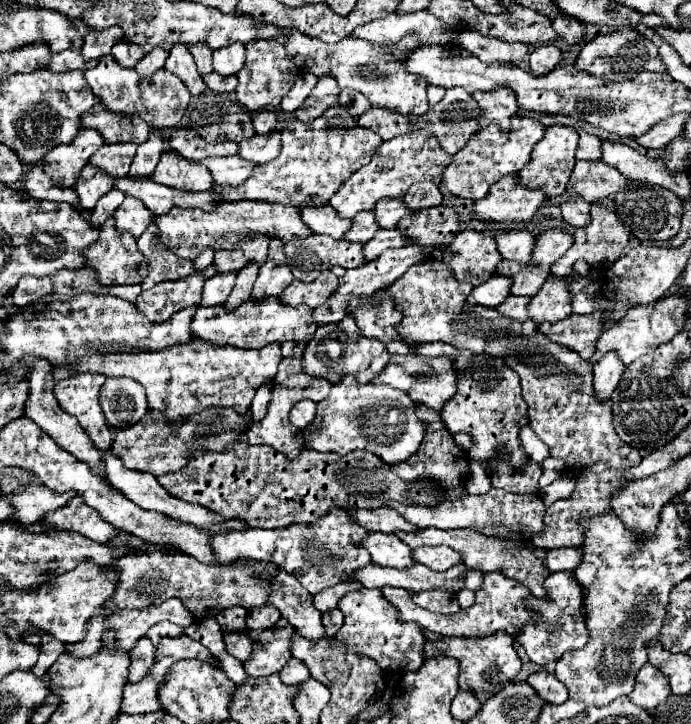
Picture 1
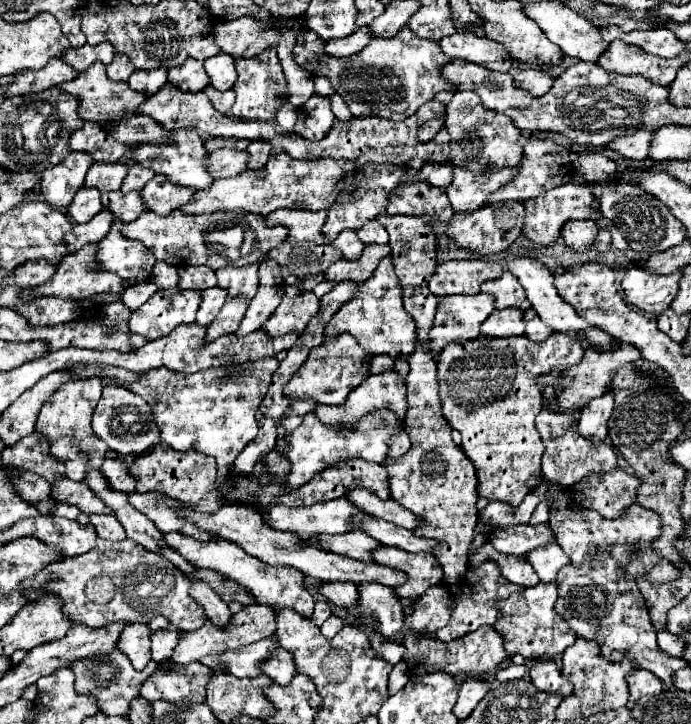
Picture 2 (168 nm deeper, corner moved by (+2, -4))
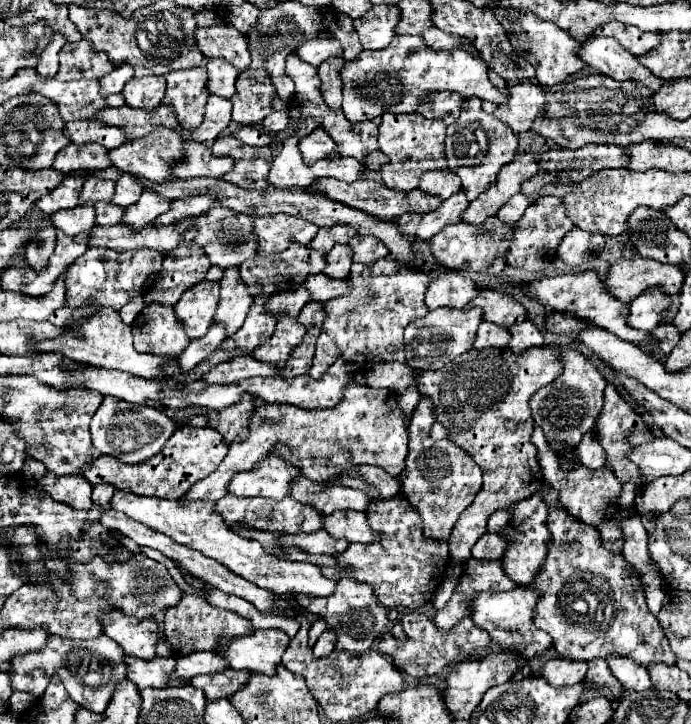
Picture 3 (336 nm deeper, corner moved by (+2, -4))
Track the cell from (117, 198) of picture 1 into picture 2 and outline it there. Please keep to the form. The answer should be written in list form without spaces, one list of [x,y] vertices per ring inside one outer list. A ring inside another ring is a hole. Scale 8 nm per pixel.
[[[103,210],[87,224],[73,224],[71,234],[67,232],[67,236],[63,238],[67,244],[67,254],[75,254],[85,244],[97,244],[101,238],[107,236],[109,228],[111,228],[111,214]]]

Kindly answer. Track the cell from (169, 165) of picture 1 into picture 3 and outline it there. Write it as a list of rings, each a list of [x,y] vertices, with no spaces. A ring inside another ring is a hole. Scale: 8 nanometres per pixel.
[[[143,190],[139,202],[135,202],[131,208],[125,210],[125,216],[121,222],[139,230],[145,224],[151,224],[155,220],[155,216],[167,212],[167,208],[171,208],[171,200],[163,200],[157,192]]]

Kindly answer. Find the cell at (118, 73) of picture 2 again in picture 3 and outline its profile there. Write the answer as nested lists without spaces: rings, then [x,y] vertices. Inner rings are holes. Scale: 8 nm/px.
[[[121,64],[111,74],[103,76],[99,80],[99,84],[101,84],[101,96],[109,96],[109,94],[121,92],[123,86],[125,86],[125,82],[129,82],[131,78],[133,78],[133,68],[127,66],[127,64]]]

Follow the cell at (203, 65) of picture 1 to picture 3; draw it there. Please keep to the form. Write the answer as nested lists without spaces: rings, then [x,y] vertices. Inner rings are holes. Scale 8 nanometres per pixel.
[[[203,66],[167,74],[167,92],[163,102],[175,108],[185,130],[193,130],[201,124],[207,96],[207,70]]]

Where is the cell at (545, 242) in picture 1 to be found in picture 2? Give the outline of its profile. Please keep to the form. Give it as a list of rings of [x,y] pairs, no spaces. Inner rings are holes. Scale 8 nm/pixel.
[[[503,272],[501,278],[491,280],[487,284],[481,286],[481,292],[491,294],[495,298],[495,308],[503,310],[503,308],[517,308],[527,312],[531,308],[523,286],[519,284],[519,280],[511,274],[511,272]]]

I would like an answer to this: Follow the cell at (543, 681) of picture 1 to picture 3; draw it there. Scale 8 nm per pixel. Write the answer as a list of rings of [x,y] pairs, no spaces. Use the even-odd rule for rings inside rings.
[[[553,658],[547,660],[541,666],[541,676],[551,684],[551,686],[573,686],[583,680],[587,672],[587,662],[575,662],[575,660],[565,660],[565,658]]]

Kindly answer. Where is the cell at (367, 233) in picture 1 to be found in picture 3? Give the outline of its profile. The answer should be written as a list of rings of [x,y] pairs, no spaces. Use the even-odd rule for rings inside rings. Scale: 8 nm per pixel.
[[[335,244],[335,248],[331,248],[331,252],[327,254],[327,268],[323,270],[323,274],[331,276],[331,278],[345,278],[349,276],[351,270],[351,246],[349,244]]]

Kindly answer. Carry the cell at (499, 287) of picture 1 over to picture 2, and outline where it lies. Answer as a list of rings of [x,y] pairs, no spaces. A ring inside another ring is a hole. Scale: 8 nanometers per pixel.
[[[487,294],[445,296],[437,304],[433,326],[427,334],[427,350],[437,358],[451,342],[465,344],[479,336],[479,326],[493,312],[495,302]]]

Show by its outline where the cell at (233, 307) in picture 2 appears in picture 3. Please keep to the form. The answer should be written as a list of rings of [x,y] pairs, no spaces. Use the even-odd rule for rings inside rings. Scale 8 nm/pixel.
[[[213,324],[209,328],[209,332],[199,338],[199,340],[191,340],[191,344],[181,352],[179,356],[179,366],[187,372],[191,368],[195,368],[199,362],[203,362],[225,338],[225,332],[223,332],[223,324]]]

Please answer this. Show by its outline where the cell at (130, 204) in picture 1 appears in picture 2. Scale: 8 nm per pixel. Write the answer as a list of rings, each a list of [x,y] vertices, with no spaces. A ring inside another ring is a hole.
[[[113,224],[111,232],[97,244],[95,260],[103,272],[119,274],[125,288],[147,282],[157,262],[153,252],[137,240],[123,240],[119,236],[119,224]]]

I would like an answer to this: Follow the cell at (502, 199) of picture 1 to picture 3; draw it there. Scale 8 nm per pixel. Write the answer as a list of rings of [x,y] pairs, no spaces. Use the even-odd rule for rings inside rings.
[[[489,216],[483,224],[451,224],[443,228],[443,232],[435,234],[431,238],[431,250],[433,256],[445,266],[445,268],[457,268],[457,270],[475,270],[485,274],[501,274],[505,268],[505,256],[511,246],[513,226],[503,224],[497,216]]]

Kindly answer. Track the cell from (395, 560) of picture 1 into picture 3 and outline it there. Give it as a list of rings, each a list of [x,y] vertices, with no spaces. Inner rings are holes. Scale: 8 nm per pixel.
[[[317,530],[317,532],[309,532],[309,534],[289,534],[281,538],[281,544],[285,546],[297,546],[305,552],[311,554],[339,554],[343,552],[349,542],[347,540],[335,540],[333,536],[327,536],[327,532]]]

